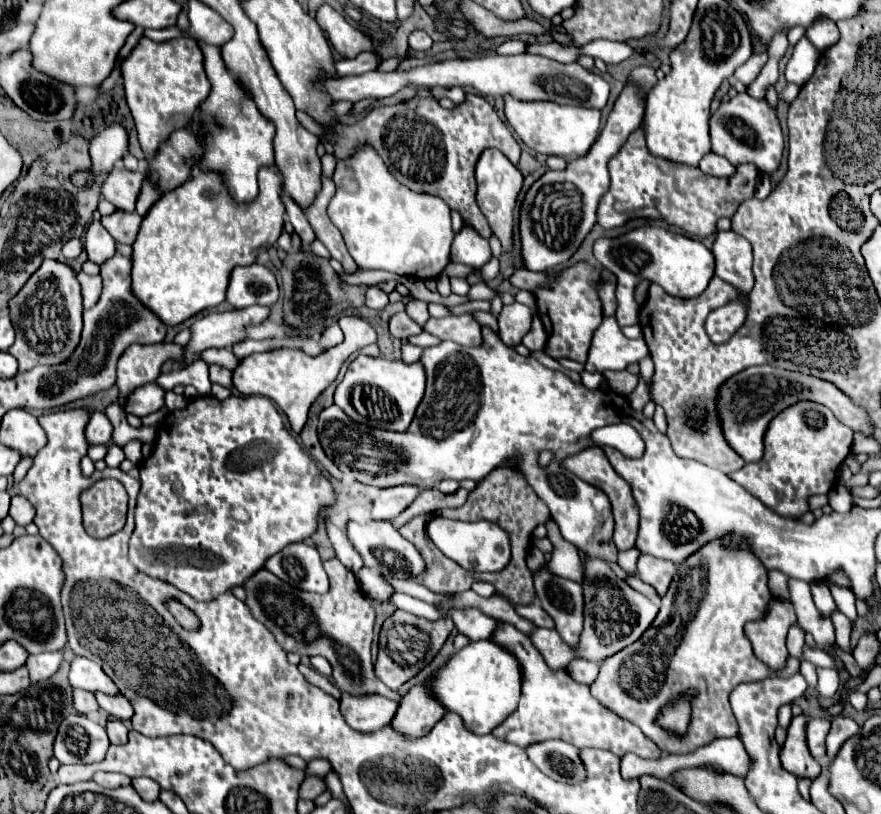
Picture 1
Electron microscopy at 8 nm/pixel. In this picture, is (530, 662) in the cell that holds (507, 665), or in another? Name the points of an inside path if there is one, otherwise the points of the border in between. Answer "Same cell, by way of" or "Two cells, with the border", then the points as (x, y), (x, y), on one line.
Two cells, with the border (489, 639), (491, 642), (501, 645), (505, 650), (508, 650), (517, 659), (522, 672), (518, 708), (503, 720)

